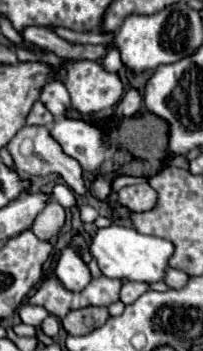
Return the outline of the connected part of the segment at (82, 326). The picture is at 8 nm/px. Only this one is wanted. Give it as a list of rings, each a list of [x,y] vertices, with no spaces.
[[[83,307],[83,309],[67,313],[61,319],[61,325],[71,335],[85,335],[101,327],[107,319],[109,319],[107,307]]]

